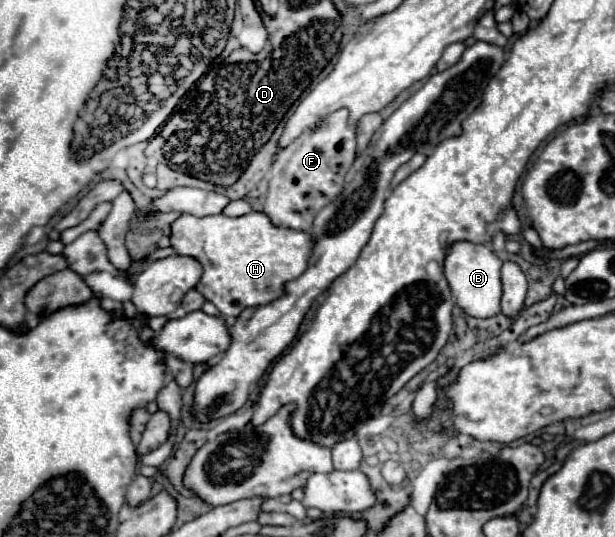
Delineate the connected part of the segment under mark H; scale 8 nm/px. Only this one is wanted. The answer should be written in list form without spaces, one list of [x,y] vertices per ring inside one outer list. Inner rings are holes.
[[[251,211],[249,215],[237,219],[225,215],[213,215],[213,217],[181,215],[169,227],[169,241],[171,247],[175,249],[175,255],[191,255],[193,259],[199,259],[203,267],[203,277],[195,289],[227,317],[237,317],[247,307],[269,305],[271,301],[281,297],[283,283],[297,279],[307,269],[307,259],[313,249],[313,239],[309,233],[275,227],[267,215],[257,211]]]

